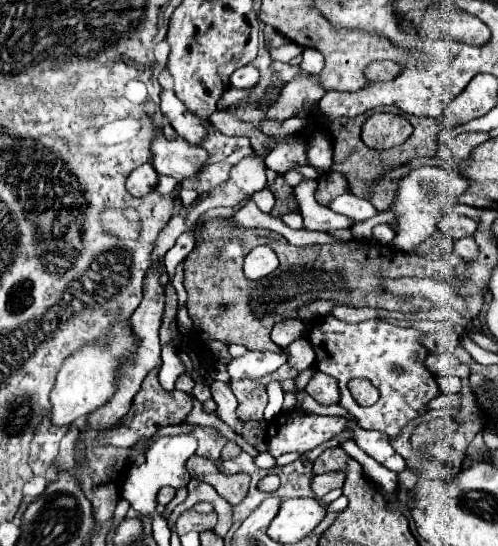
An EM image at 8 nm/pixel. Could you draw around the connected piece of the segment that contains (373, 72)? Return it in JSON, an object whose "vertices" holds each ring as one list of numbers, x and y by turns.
{"vertices":[[375,61,365,69,365,75,369,81,391,81,399,71,403,69,393,61]]}

